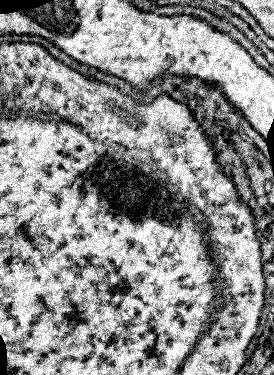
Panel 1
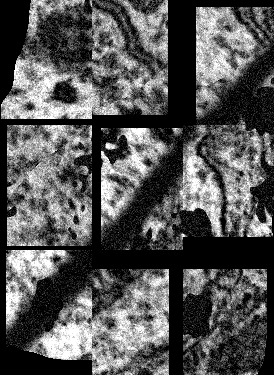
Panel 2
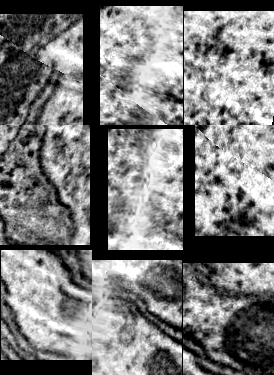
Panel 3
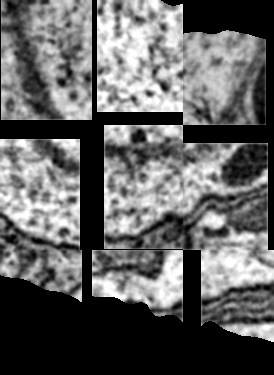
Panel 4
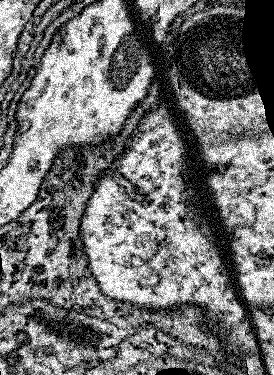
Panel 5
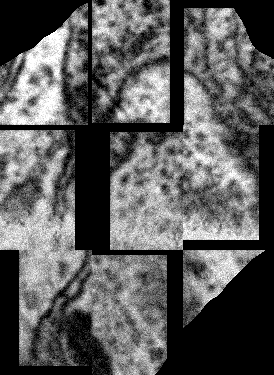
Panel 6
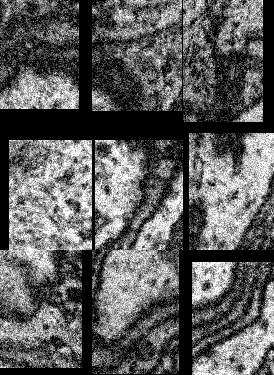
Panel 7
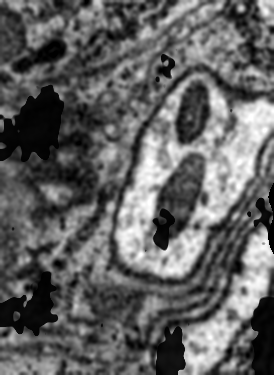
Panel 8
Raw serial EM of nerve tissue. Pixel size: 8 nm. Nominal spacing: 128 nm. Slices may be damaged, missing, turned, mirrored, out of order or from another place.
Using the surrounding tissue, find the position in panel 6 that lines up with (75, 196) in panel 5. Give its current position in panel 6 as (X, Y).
(76, 93)

